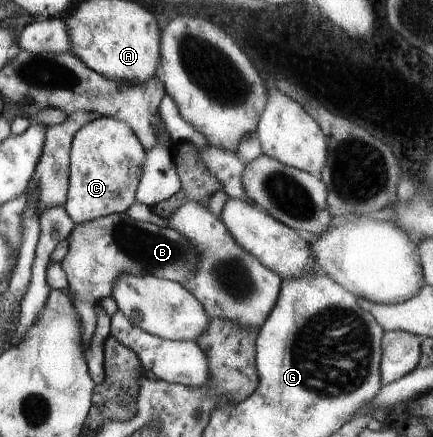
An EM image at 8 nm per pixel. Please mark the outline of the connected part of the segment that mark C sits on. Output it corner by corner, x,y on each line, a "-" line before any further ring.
99,117
80,126
79,130
75,131
70,144
68,187
63,206
74,224
111,213
125,213
126,208
134,202
134,192
142,173
145,155
146,150
141,146
139,139
124,122
111,117

